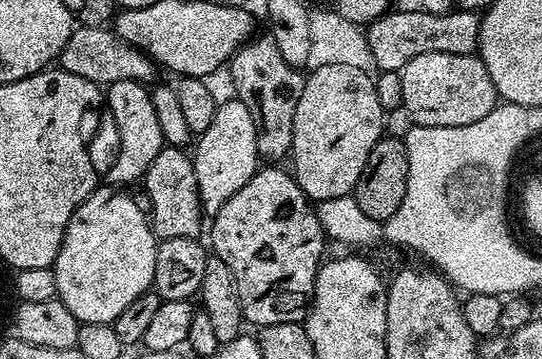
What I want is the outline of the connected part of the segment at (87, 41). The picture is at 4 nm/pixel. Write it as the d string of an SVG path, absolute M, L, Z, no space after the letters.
M78 26L71 33L67 45L63 45L59 56L60 70L75 73L75 77L87 77L87 81L98 85L108 85L115 81L133 79L136 83L152 84L159 72L158 64L154 63L144 51L132 47L127 41L117 36L116 30L108 26Z

